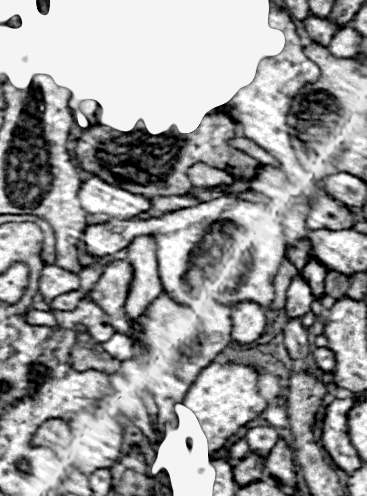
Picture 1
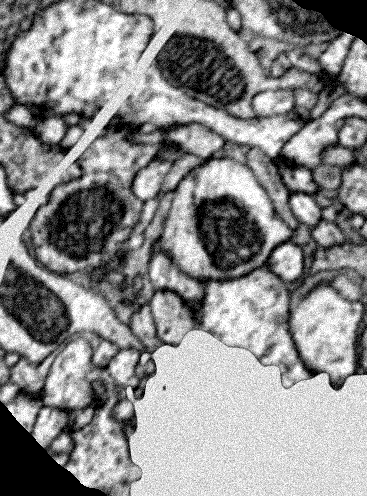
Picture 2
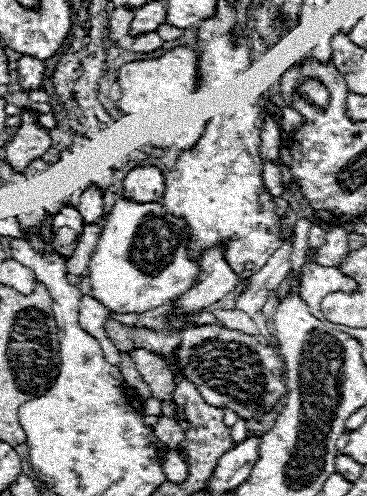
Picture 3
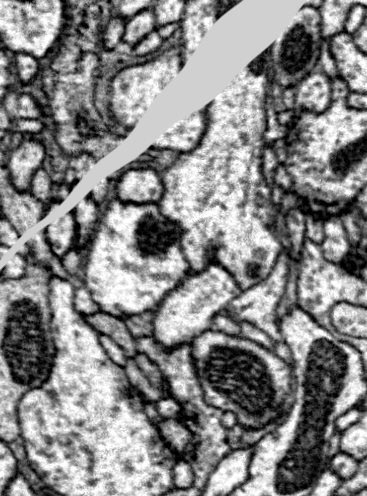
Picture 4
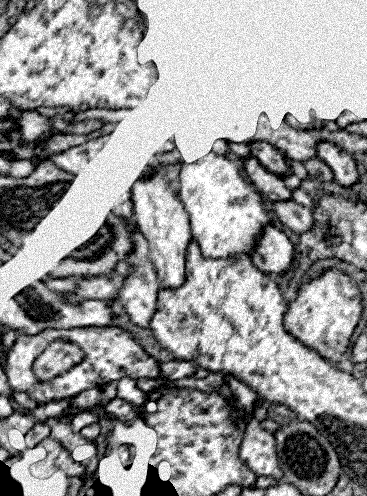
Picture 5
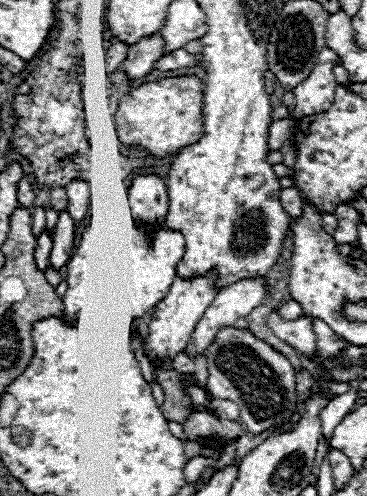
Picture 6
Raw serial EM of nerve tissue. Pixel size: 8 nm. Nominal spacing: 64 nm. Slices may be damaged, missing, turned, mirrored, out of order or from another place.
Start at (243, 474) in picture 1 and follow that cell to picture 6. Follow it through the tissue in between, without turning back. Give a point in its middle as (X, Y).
(141, 58)

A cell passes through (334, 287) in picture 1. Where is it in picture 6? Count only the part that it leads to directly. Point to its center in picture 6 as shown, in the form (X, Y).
(26, 196)

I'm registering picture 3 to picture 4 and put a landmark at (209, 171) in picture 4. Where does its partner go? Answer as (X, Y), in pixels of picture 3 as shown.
(209, 174)

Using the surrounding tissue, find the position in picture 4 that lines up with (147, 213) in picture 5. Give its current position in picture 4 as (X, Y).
(182, 336)

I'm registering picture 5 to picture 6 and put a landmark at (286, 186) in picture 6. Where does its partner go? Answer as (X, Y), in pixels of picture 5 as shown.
(199, 375)

